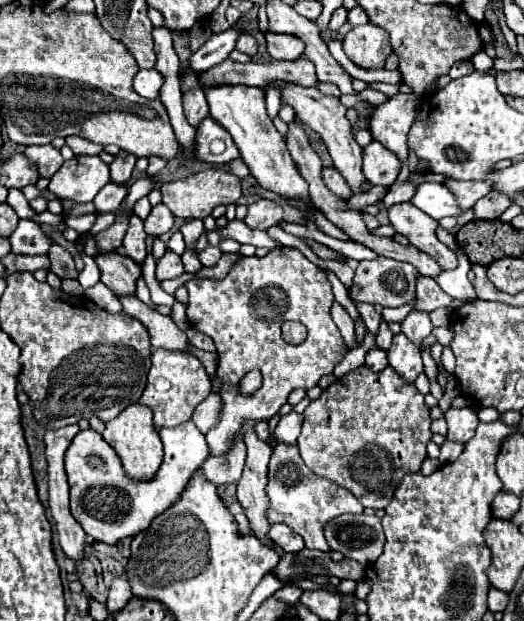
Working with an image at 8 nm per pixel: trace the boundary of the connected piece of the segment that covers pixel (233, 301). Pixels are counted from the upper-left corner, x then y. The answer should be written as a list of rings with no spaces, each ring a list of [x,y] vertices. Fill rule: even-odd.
[[[282,248],[282,250],[272,250],[264,258],[240,258],[232,270],[228,272],[226,278],[220,282],[210,282],[210,280],[188,280],[186,284],[188,290],[188,308],[186,316],[192,328],[208,334],[218,352],[218,378],[222,380],[222,410],[218,424],[206,432],[206,442],[210,456],[226,454],[232,446],[232,442],[238,438],[240,428],[244,426],[246,420],[270,420],[272,416],[278,414],[278,410],[286,404],[288,394],[294,388],[312,388],[318,384],[318,380],[326,374],[332,374],[334,366],[344,358],[348,352],[348,346],[344,344],[332,316],[330,308],[334,302],[332,286],[326,278],[326,272],[314,266],[310,260],[306,260],[298,250],[294,248]],[[286,320],[298,320],[308,328],[308,338],[300,346],[290,346],[282,340],[280,336],[280,326]],[[258,368],[262,372],[262,388],[250,396],[242,396],[238,386],[240,380],[244,378],[246,372]]]

